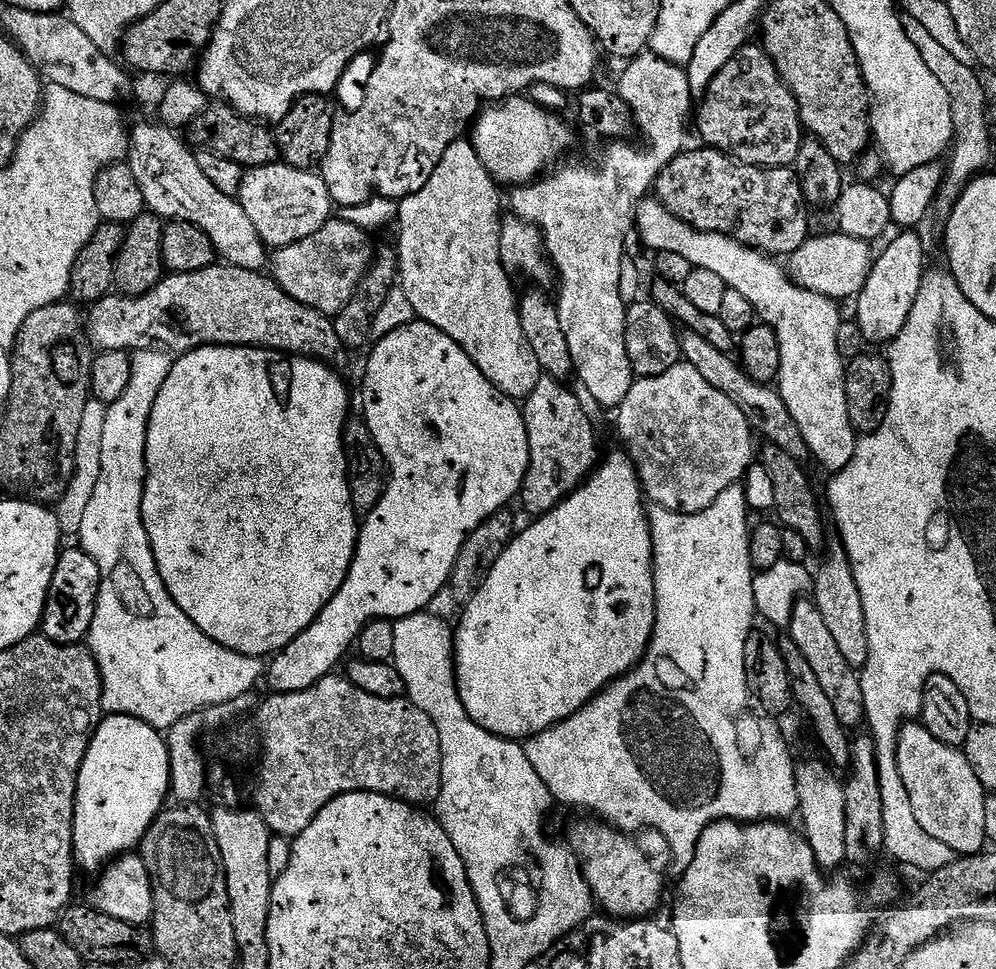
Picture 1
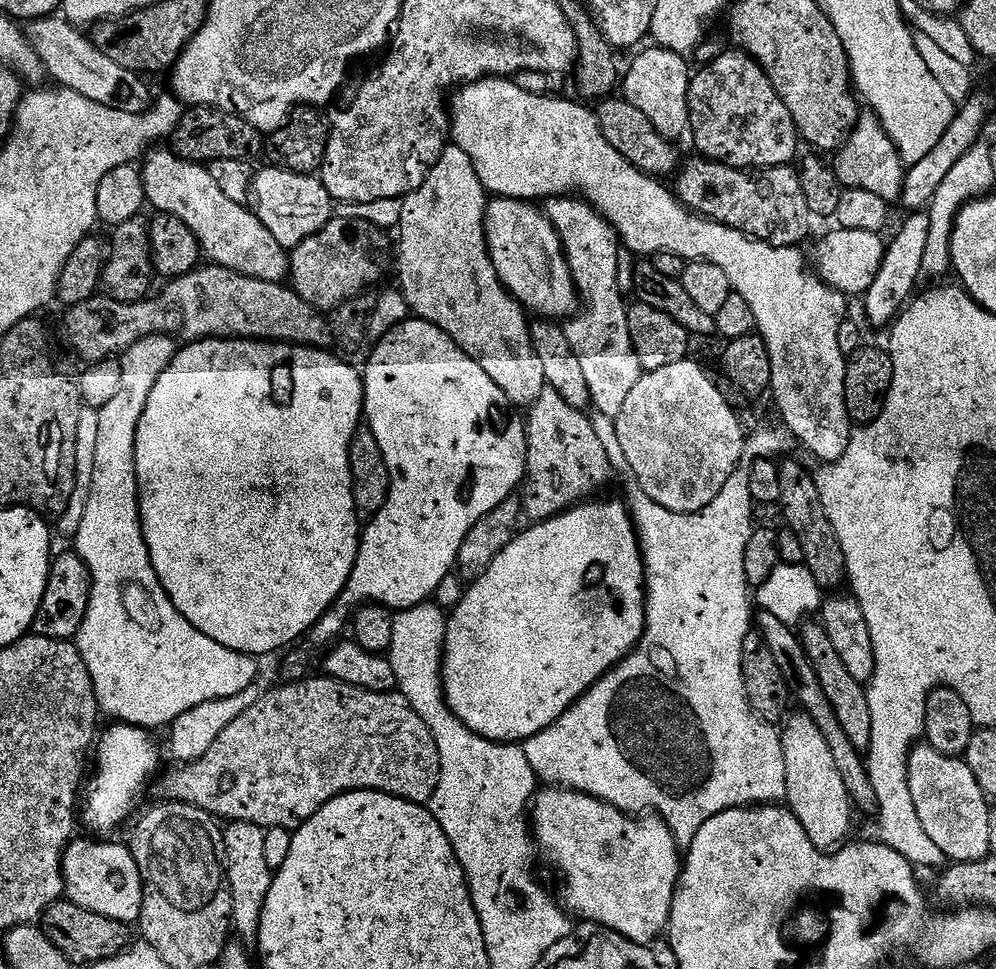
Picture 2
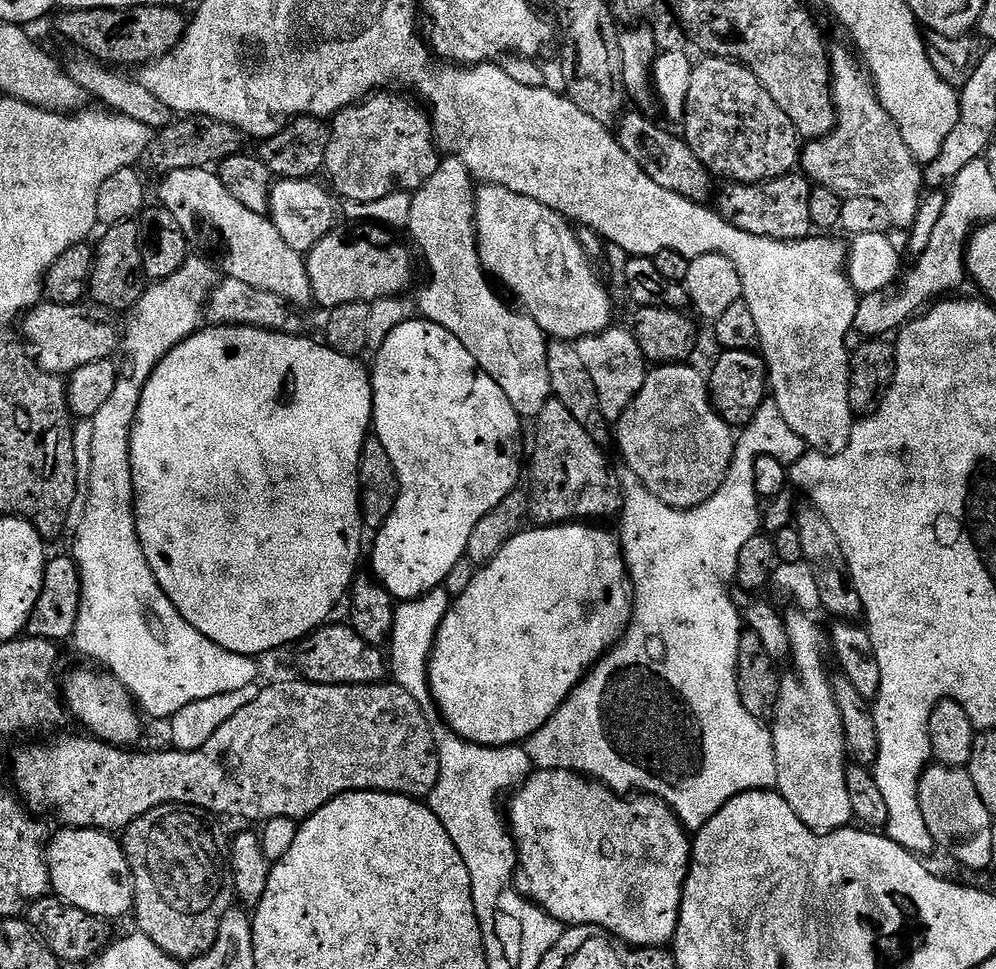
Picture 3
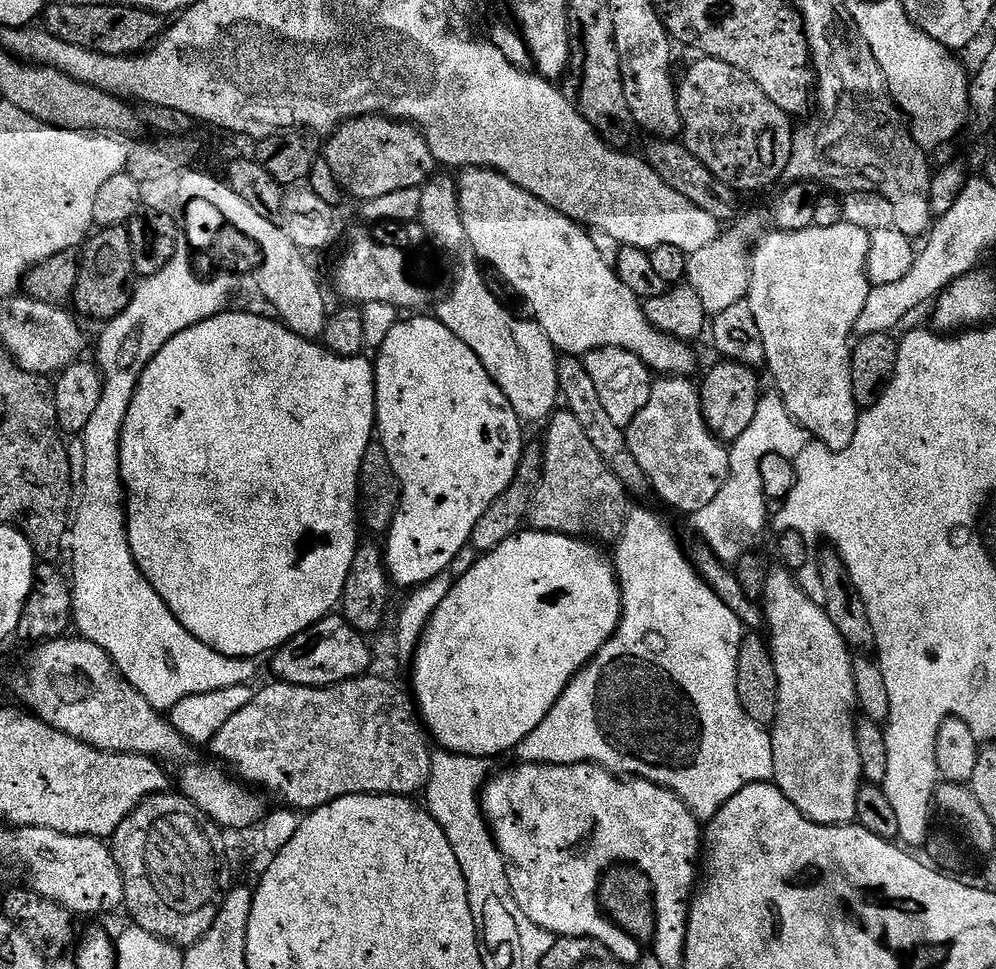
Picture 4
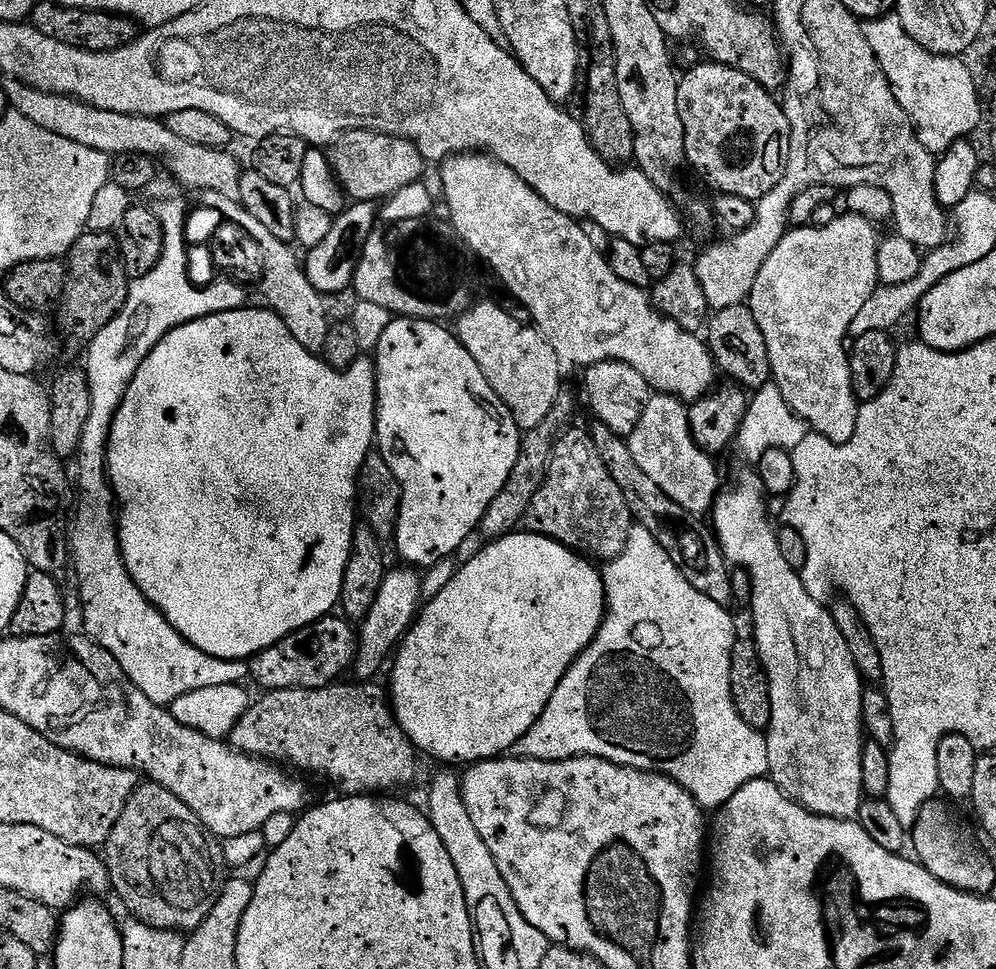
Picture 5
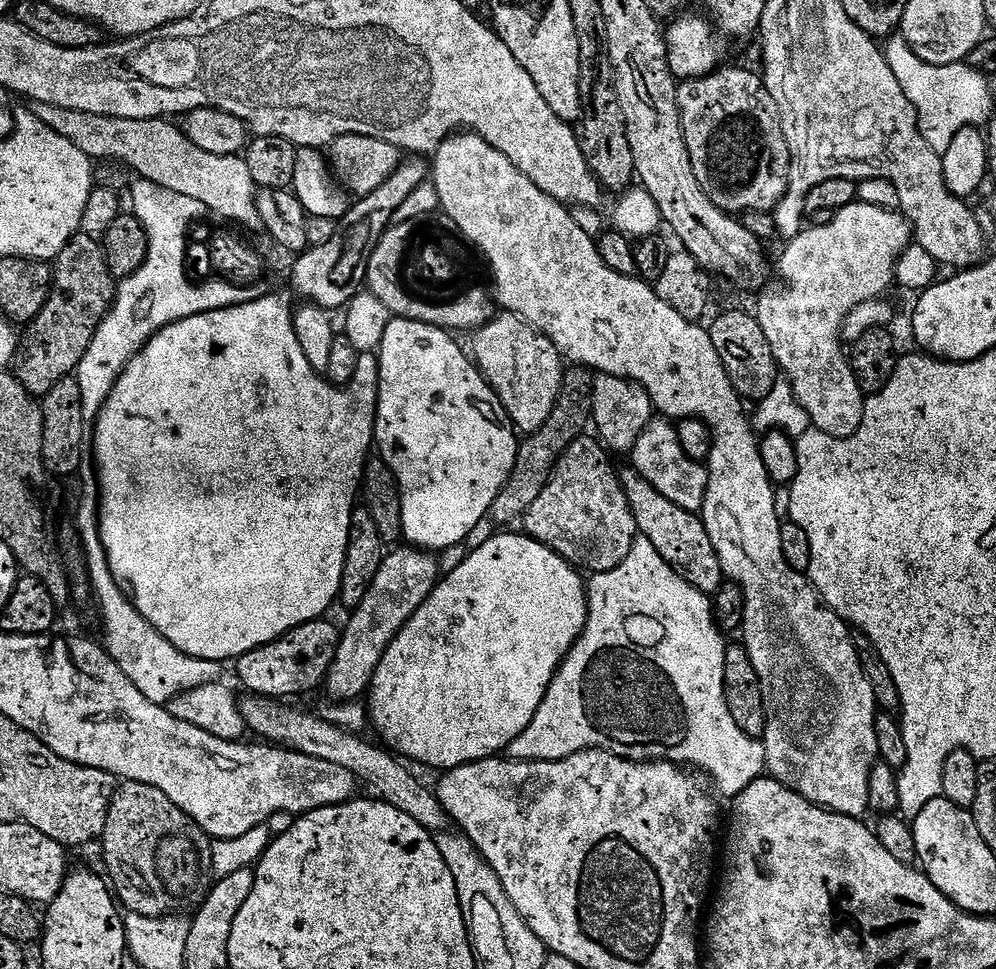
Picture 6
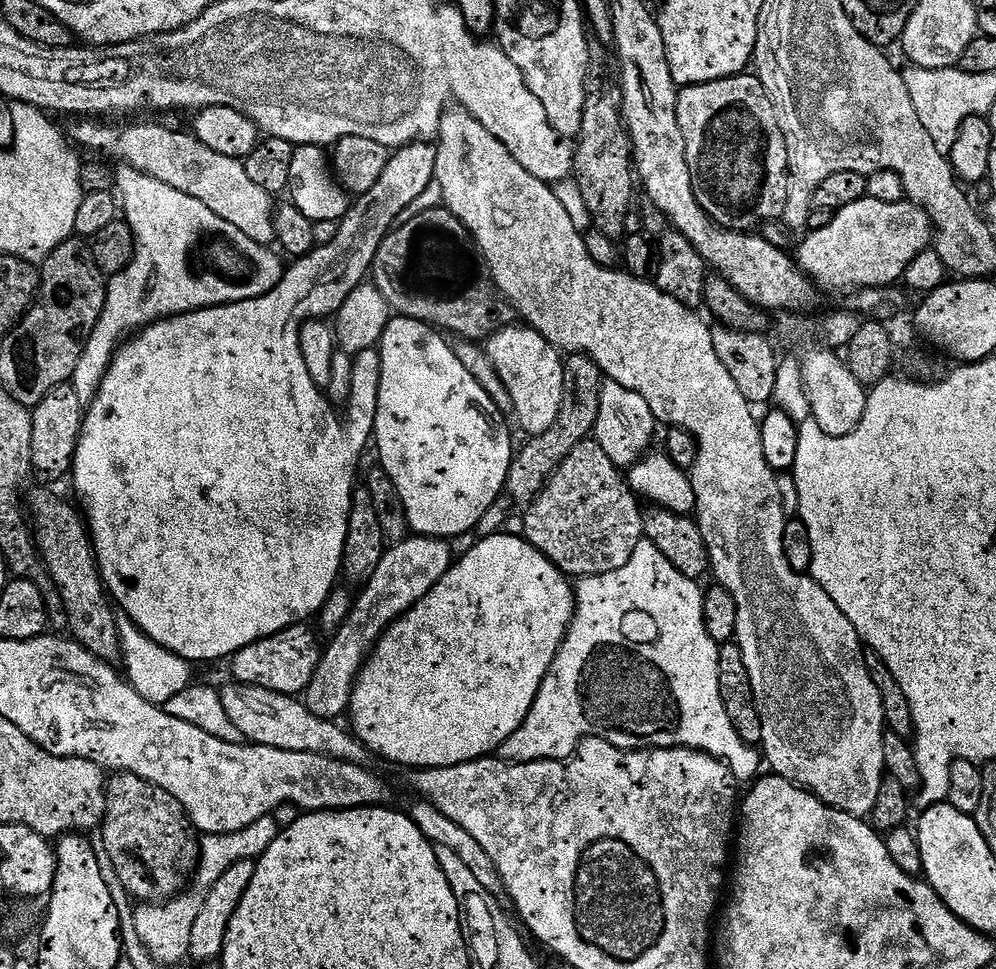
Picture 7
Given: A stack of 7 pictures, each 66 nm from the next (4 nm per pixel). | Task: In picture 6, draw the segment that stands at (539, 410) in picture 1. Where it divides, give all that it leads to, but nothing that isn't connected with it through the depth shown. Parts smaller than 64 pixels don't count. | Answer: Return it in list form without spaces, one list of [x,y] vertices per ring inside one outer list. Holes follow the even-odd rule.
[[[590,436],[578,437],[561,454],[552,479],[538,494],[538,502],[526,510],[522,527],[528,537],[554,550],[573,568],[595,574],[622,566],[638,533],[617,469],[612,469],[603,443]]]

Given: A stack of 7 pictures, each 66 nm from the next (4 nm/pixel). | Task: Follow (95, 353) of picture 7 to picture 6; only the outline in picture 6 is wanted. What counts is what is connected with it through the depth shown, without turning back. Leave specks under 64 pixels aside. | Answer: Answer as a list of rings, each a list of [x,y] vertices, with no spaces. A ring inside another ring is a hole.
[[[137,179],[130,189],[132,196],[131,215],[137,216],[148,235],[148,261],[134,274],[130,274],[125,280],[119,281],[116,290],[116,300],[112,309],[106,314],[104,321],[98,326],[94,338],[90,342],[90,350],[82,358],[82,362],[76,367],[74,373],[78,388],[82,390],[82,410],[85,421],[95,421],[100,415],[106,398],[110,398],[110,390],[118,382],[118,378],[126,370],[126,366],[146,346],[146,342],[155,332],[162,331],[166,326],[178,322],[182,318],[190,318],[194,314],[206,314],[211,311],[211,303],[199,288],[192,285],[189,269],[184,269],[184,255],[188,252],[188,231],[195,220],[206,216],[206,210],[202,202],[194,202],[194,198],[186,198],[182,194],[174,194],[165,188],[159,188],[151,184],[149,180]]]

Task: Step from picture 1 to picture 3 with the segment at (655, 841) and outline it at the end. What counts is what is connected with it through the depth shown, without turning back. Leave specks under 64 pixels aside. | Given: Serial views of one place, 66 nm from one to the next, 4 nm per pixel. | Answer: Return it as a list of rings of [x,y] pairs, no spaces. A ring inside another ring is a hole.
[[[542,768],[533,771],[532,775],[511,793],[511,800],[512,805],[509,808],[507,805],[506,808],[506,819],[512,838],[516,841],[518,867],[514,873],[514,887],[525,900],[531,900],[532,903],[537,904],[547,916],[552,916],[560,924],[565,926],[589,924],[594,928],[603,928],[617,941],[628,946],[635,946],[640,950],[663,949],[675,941],[678,914],[680,913],[680,903],[684,893],[684,883],[688,877],[692,845],[689,833],[684,825],[680,823],[680,820],[663,800],[643,794],[636,794],[629,798],[627,795],[613,792],[611,788],[589,777],[582,776],[578,772],[567,772],[557,768]],[[632,880],[636,880],[636,884],[640,884],[640,880],[648,880],[648,884],[652,884],[652,888],[648,888],[648,892],[640,892],[640,888],[632,888]]]

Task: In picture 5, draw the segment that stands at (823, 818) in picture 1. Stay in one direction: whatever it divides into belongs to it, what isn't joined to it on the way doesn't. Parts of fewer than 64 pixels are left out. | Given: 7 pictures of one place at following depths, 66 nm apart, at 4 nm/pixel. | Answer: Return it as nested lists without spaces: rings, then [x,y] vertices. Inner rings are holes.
[[[749,474],[744,476],[737,482],[733,488],[725,487],[720,495],[716,497],[714,507],[711,509],[710,519],[711,527],[716,533],[716,540],[720,544],[724,557],[727,558],[729,565],[735,566],[737,569],[744,569],[748,572],[749,578],[752,579],[753,590],[750,607],[752,607],[752,632],[756,645],[758,646],[758,654],[762,658],[762,666],[766,670],[766,678],[770,686],[770,722],[766,729],[766,739],[768,741],[768,776],[776,785],[787,794],[794,802],[798,802],[806,810],[810,810],[819,816],[829,816],[830,818],[838,818],[839,820],[851,820],[859,817],[860,803],[865,800],[863,782],[862,782],[862,758],[863,748],[866,743],[866,733],[864,731],[864,689],[866,681],[861,676],[858,666],[854,662],[854,654],[850,654],[850,646],[846,646],[846,638],[842,638],[842,630],[838,630],[838,626],[834,622],[831,611],[827,607],[823,608],[810,591],[809,585],[806,583],[805,577],[801,575],[797,569],[790,566],[790,562],[786,562],[786,554],[782,554],[782,546],[777,529],[772,529],[772,524],[768,521],[768,504],[764,488],[755,475]]]

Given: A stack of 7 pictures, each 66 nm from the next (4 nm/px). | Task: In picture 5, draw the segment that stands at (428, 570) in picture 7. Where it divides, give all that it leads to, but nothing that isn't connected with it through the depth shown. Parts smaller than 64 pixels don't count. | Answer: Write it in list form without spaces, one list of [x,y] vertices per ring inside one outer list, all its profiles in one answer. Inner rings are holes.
[[[410,566],[389,569],[385,575],[378,595],[369,614],[359,623],[356,658],[353,661],[353,673],[359,681],[370,682],[376,678],[378,670],[389,661],[395,648],[404,639],[405,633],[412,627],[422,604],[421,575]]]

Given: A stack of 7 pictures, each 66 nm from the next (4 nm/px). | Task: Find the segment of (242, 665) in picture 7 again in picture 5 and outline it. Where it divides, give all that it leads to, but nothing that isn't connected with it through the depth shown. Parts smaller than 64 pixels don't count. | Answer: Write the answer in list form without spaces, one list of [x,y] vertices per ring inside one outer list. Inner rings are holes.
[[[336,614],[324,616],[318,622],[306,626],[286,638],[282,638],[282,642],[278,642],[269,648],[264,648],[259,654],[251,657],[251,683],[256,683],[258,687],[264,688],[260,690],[267,690],[268,692],[290,690],[291,688],[325,688],[328,684],[335,684],[343,677],[340,675],[344,671],[347,670],[348,672],[353,667],[357,652],[357,637],[353,625],[347,619],[341,618]]]

